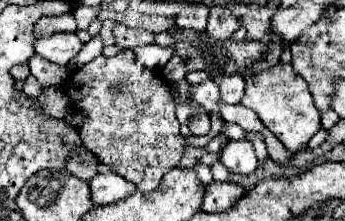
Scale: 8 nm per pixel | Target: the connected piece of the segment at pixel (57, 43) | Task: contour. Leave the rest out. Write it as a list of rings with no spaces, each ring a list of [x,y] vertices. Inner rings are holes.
[[[53,33],[49,37],[35,37],[33,47],[47,61],[67,65],[81,51],[81,39],[75,33]]]

